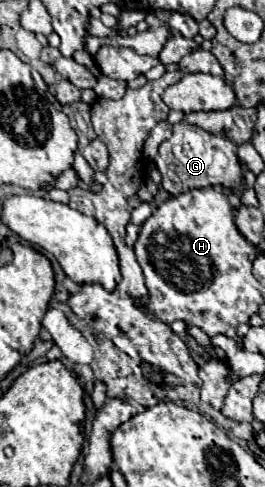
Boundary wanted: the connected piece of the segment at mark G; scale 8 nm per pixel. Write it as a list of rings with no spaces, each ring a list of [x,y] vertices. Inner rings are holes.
[[[174,124],[172,136],[164,140],[158,148],[158,156],[154,158],[158,172],[162,174],[162,188],[178,196],[182,192],[192,188],[206,188],[206,186],[222,186],[222,188],[238,188],[242,184],[242,166],[236,156],[236,144],[224,136],[210,134],[198,126],[192,124]],[[170,164],[172,164],[172,176],[170,178]]]

